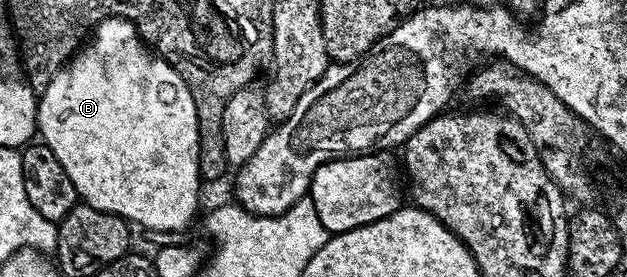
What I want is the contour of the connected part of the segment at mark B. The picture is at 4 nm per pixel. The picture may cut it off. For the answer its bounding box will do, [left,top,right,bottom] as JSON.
[36,17,202,231]

